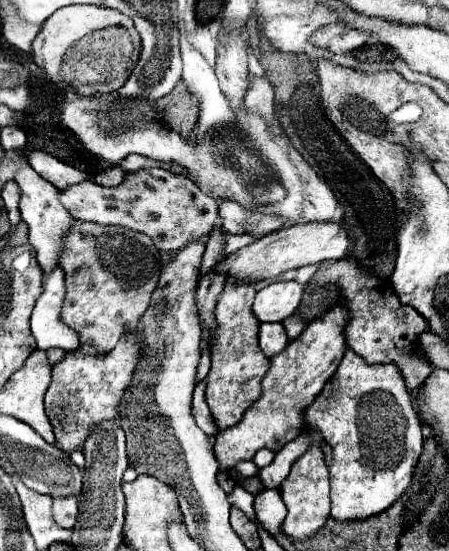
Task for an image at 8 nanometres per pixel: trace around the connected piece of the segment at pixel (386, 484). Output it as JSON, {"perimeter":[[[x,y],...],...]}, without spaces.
{"perimeter":[[[347,350],[337,374],[327,382],[323,392],[305,410],[307,424],[323,432],[331,446],[333,461],[329,468],[331,478],[331,518],[335,520],[365,520],[387,510],[411,484],[413,470],[423,450],[423,430],[411,396],[405,388],[403,376],[395,364],[367,364],[365,358]]]}

